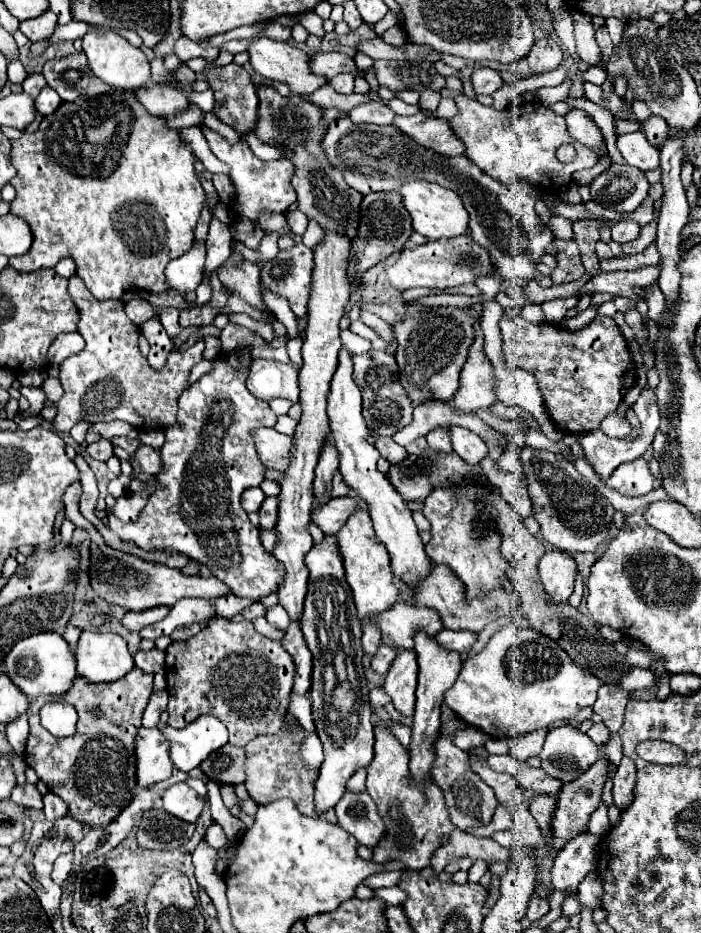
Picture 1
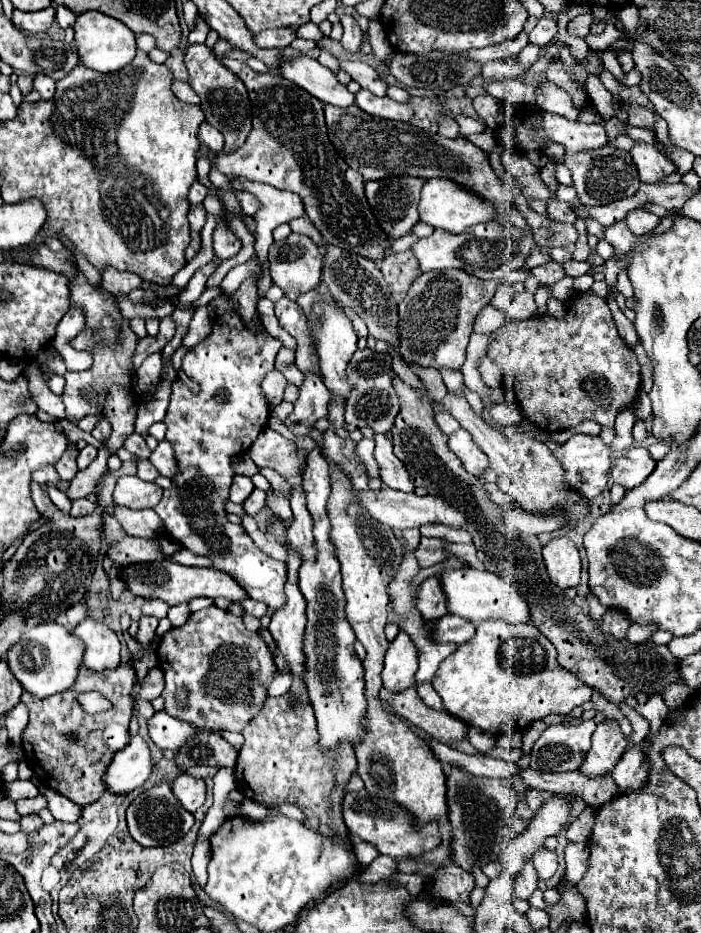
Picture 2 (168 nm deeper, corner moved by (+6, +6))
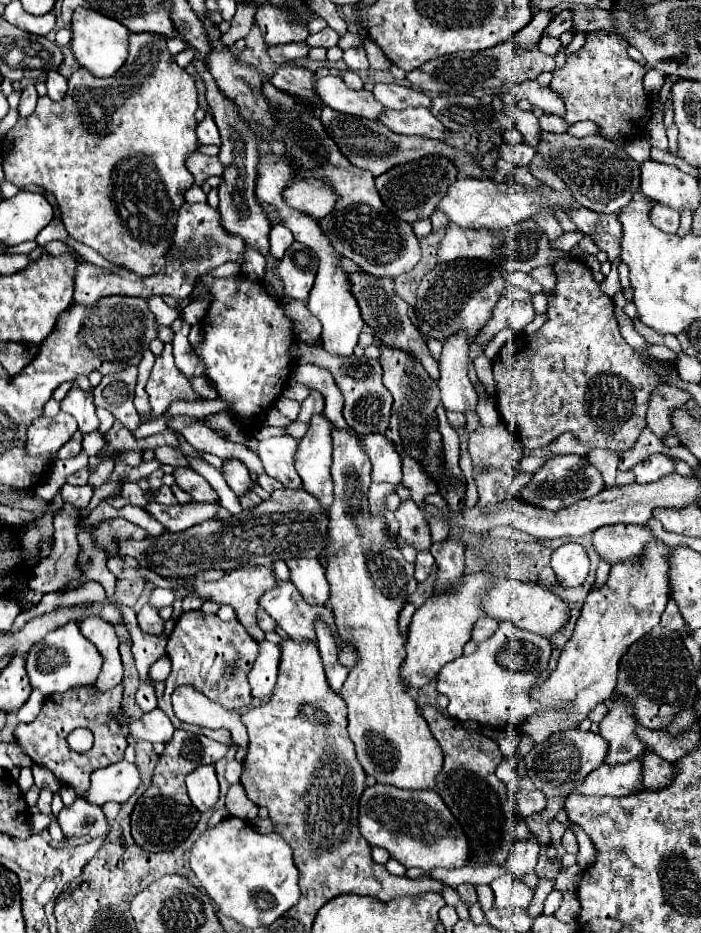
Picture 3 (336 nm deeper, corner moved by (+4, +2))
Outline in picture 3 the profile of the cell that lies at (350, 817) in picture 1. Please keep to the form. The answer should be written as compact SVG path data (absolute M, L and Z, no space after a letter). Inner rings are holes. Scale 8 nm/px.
M372 785L362 793L358 811L358 829L362 837L370 845L384 847L390 857L394 857L404 867L420 867L428 873L434 867L462 867L468 863L468 843L464 831L460 829L458 821L452 817L440 795L434 791L400 791L390 785Z

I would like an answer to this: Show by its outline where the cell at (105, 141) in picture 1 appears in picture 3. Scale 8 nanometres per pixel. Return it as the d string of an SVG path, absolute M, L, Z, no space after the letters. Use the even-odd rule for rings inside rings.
M132 33L130 35L130 55L128 55L124 67L114 77L94 77L86 69L78 69L72 73L72 77L68 81L70 81L70 87L62 101L52 101L48 97L40 97L36 111L30 117L18 119L18 123L4 135L2 159L4 159L6 181L16 185L18 189L24 189L24 185L30 183L30 185L40 185L46 191L50 191L62 209L62 223L64 223L68 235L80 243L90 245L94 251L98 251L102 257L106 257L114 265L124 267L140 277L160 275L166 265L166 255L170 251L170 245L172 245L172 239L176 233L178 211L184 205L184 191L194 185L192 175L186 169L186 159L200 147L200 143L196 139L196 131L194 131L198 125L194 119L194 113L198 109L194 79L182 67L178 67L174 63L172 55L166 51L166 37L160 37L154 33Z

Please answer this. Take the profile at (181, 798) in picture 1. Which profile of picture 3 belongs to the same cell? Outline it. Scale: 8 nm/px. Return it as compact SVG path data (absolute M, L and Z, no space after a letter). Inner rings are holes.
M204 765L186 777L188 797L198 811L210 811L218 801L218 779L214 765Z

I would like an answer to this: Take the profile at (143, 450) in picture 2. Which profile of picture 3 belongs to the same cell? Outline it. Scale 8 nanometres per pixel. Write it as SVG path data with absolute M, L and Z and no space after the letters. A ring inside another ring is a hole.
M156 447L154 449L154 457L160 461L160 463L168 463L168 465L172 465L172 467L176 467L176 465L184 465L184 467L188 467L188 461L184 459L184 455L176 449L176 447Z

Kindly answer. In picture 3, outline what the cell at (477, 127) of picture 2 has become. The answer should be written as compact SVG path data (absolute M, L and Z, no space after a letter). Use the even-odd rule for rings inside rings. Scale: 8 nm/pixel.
M500 143L498 147L498 153L500 157L504 157L506 161L510 161L512 165L528 165L534 157L534 149L526 143L520 143L520 145L508 145L508 143Z

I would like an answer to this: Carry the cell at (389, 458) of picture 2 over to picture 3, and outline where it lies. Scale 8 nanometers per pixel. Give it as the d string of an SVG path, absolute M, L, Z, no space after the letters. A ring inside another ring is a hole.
M406 499L398 505L398 509L394 511L396 519L398 519L398 535L414 545L416 549L430 549L432 541L430 541L430 529L428 525L424 525L424 517L420 517L420 509L412 499Z

